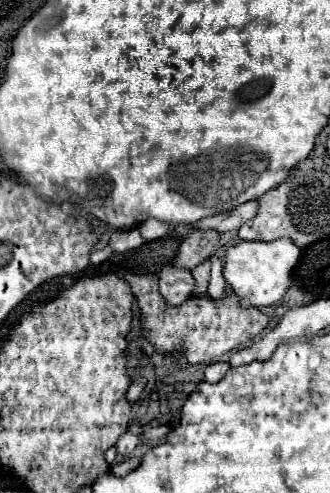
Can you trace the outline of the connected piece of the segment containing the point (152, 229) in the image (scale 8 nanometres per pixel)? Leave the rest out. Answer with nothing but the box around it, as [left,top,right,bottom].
[138,218,171,241]

